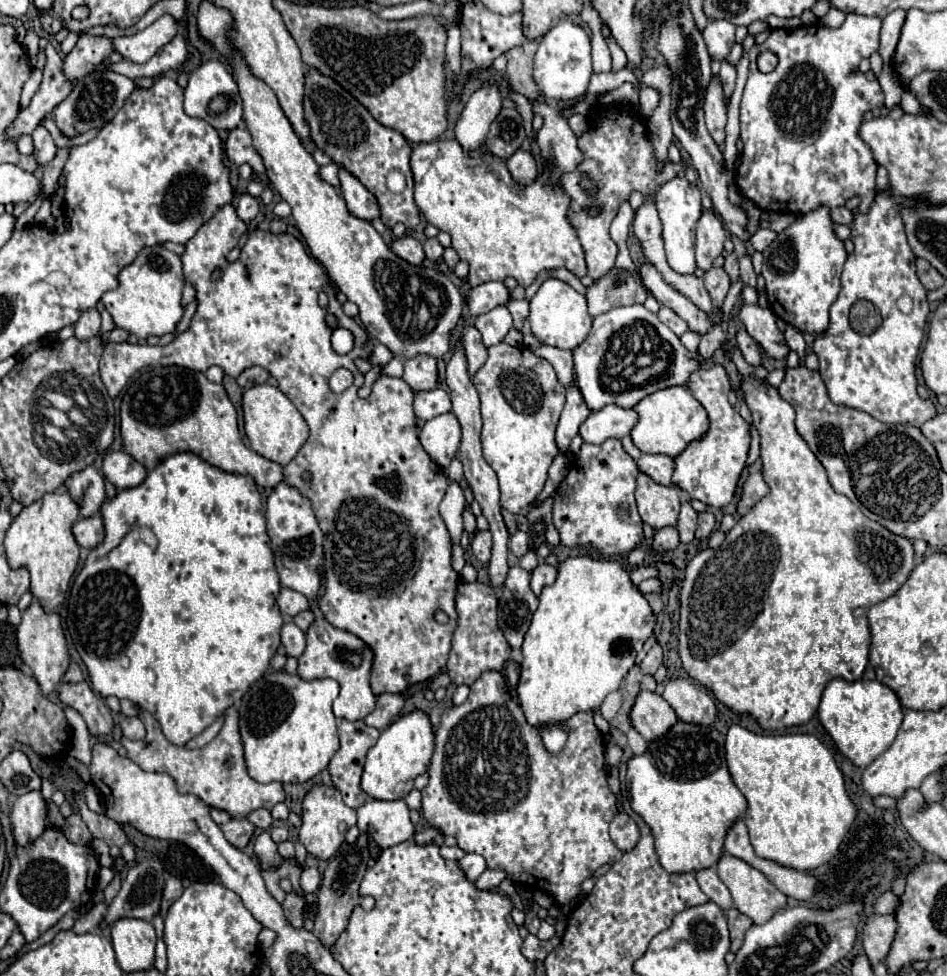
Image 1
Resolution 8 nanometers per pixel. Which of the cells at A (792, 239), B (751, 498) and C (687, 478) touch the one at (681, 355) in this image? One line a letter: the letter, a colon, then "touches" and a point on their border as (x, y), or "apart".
A: apart
B: apart
C: touches (693, 370)

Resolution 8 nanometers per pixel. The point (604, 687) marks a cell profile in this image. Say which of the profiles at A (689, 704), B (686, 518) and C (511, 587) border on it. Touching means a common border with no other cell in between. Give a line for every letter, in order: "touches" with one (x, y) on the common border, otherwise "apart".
A: apart
B: apart
C: touches (530, 622)

